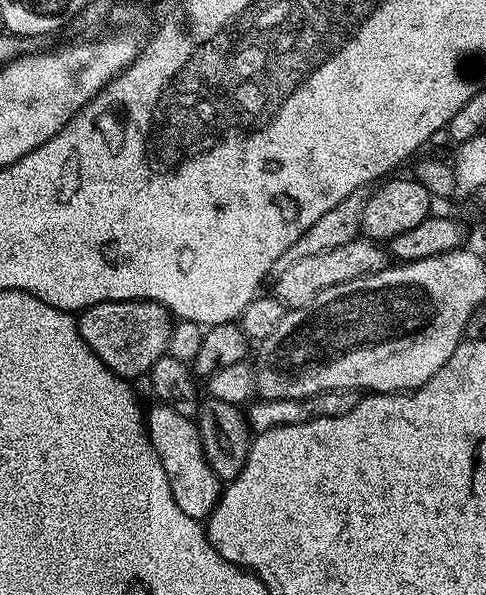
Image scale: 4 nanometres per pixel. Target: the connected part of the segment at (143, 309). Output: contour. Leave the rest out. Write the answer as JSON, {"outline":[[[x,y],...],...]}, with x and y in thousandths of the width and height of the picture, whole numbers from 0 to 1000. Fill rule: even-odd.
{"outline":[[[220,506],[187,513],[160,533],[165,561],[185,590],[220,620],[257,637],[294,635],[313,612],[344,595],[356,548],[358,534],[342,514],[315,506]]]}

